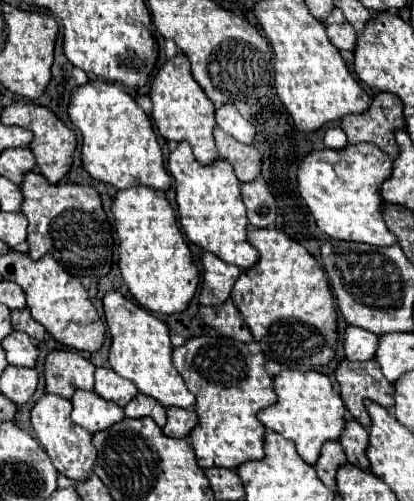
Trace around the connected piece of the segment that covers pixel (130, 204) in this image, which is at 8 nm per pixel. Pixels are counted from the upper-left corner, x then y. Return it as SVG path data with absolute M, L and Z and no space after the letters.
M147 185L117 191L111 203L119 237L119 271L139 305L153 313L177 313L187 307L197 291L199 271L177 227L169 201Z

